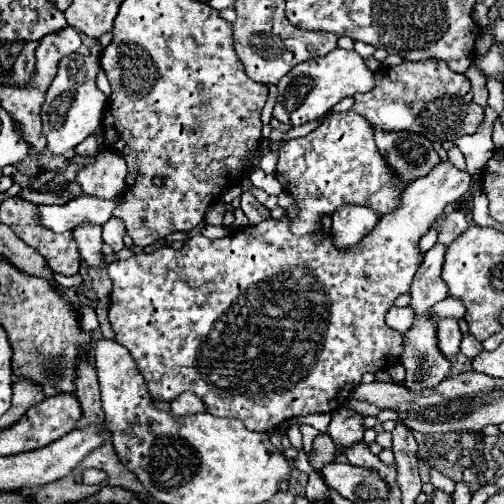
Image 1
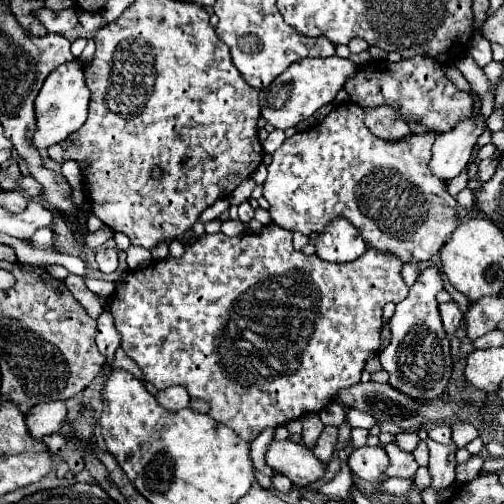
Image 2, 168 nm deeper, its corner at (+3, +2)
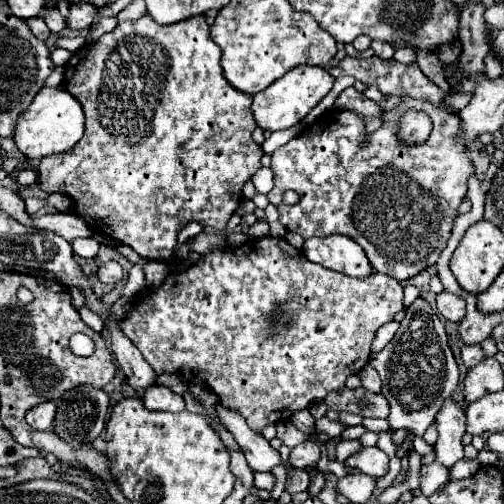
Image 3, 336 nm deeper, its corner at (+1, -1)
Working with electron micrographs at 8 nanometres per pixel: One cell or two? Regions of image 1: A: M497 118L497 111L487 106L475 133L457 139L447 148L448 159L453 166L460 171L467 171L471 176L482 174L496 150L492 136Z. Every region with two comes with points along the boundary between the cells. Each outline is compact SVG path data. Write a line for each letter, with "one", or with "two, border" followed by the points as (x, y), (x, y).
A: two, border (453, 145), (458, 148), (464, 157), (466, 170)

